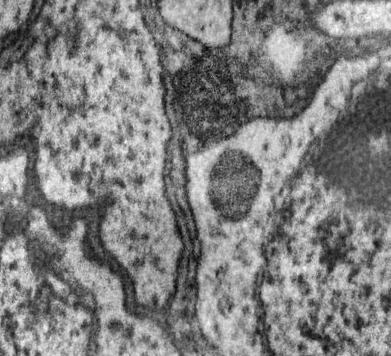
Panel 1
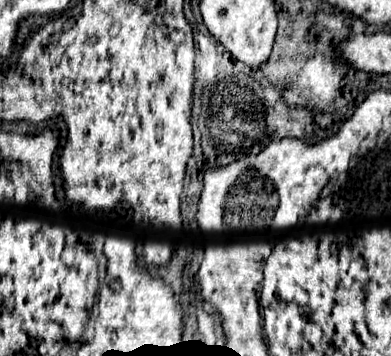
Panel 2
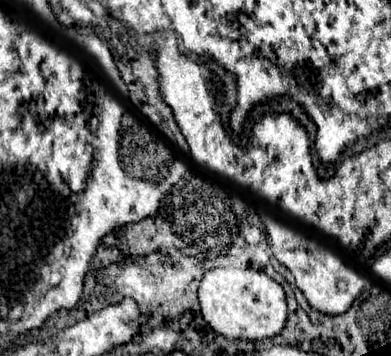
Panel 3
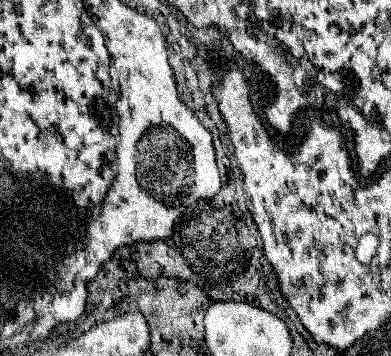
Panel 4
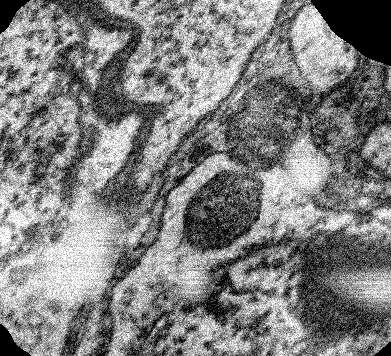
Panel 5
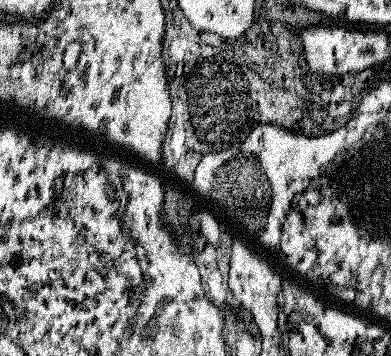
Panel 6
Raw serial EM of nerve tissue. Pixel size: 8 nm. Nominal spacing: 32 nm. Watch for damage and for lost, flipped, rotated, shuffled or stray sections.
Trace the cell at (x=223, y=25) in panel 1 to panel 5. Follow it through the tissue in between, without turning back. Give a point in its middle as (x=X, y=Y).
(x=324, y=43)

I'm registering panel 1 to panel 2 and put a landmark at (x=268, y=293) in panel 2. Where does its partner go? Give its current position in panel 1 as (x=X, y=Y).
(x=268, y=317)

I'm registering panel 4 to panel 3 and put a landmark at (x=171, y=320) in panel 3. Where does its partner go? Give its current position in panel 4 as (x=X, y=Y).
(x=173, y=337)

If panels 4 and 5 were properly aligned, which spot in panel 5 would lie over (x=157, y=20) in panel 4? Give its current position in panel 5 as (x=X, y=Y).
(x=102, y=298)

